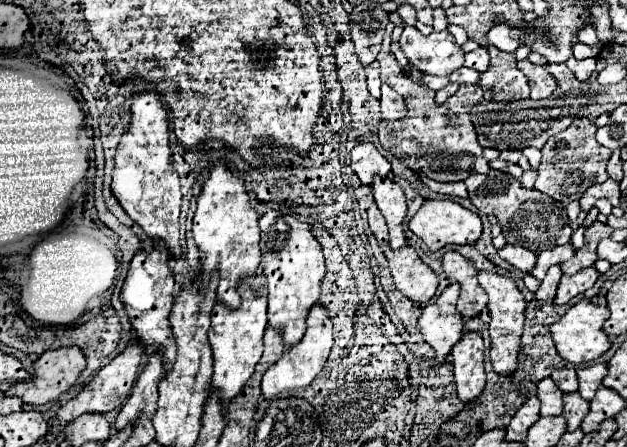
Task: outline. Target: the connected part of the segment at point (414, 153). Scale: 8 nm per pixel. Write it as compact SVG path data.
M391 22L387 24L381 51L376 60L380 65L381 80L404 97L408 113L404 119L398 121L380 121L378 139L382 147L388 149L394 157L398 157L412 171L422 171L436 181L464 181L470 173L486 173L490 169L488 161L482 157L482 147L476 139L474 125L470 121L470 115L466 115L470 113L468 109L476 107L482 101L482 87L460 85L460 89L446 103L438 105L434 101L434 95L428 95L434 91L410 81L406 73L398 67L390 50L390 35L394 27Z

